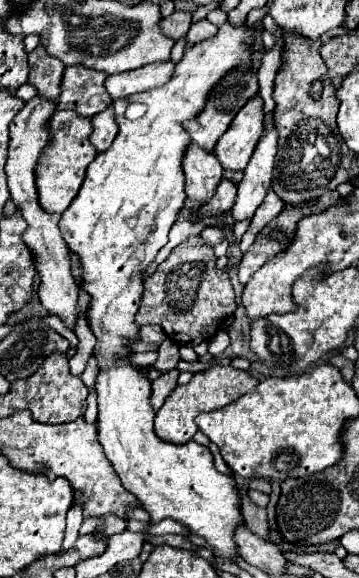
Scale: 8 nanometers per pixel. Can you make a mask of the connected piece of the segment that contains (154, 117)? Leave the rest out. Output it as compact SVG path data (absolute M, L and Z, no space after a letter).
M225 22L217 36L189 46L183 60L175 66L173 76L167 84L145 90L113 102L115 120L119 124L119 134L113 144L101 152L87 168L87 178L71 202L71 206L61 214L61 234L69 244L69 250L79 256L81 264L81 288L91 296L87 308L87 322L97 338L93 354L99 362L99 374L95 378L95 390L99 400L99 442L105 448L105 456L113 464L117 476L121 478L125 490L129 490L137 500L143 502L143 508L151 514L151 522L163 518L173 518L185 524L193 534L203 536L213 548L215 556L231 560L229 554L237 554L233 534L237 524L243 520L239 512L239 494L235 480L215 470L213 456L207 446L197 444L195 440L187 444L171 444L157 438L153 430L155 410L151 406L151 382L141 374L139 366L133 366L129 356L131 342L139 340L139 326L135 324L135 314L143 296L143 272L155 260L157 252L167 244L167 234L177 220L177 214L185 202L185 176L181 170L181 160L189 144L189 134L181 126L185 120L195 118L207 102L211 88L239 64L251 64L253 58L253 28L241 26L233 28Z

